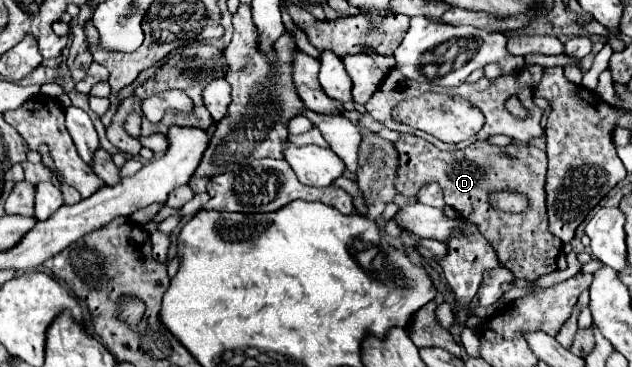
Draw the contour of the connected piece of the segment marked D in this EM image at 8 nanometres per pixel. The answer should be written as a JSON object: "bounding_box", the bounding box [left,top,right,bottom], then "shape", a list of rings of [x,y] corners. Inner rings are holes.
{"bounding_box":[395,135,561,281],"shape":[[[401,135],[395,145],[401,157],[395,187],[401,195],[417,197],[419,189],[425,183],[437,181],[443,189],[445,203],[459,211],[463,219],[473,221],[481,229],[485,239],[495,247],[499,263],[513,271],[517,279],[533,281],[539,275],[557,269],[561,239],[555,239],[555,235],[551,235],[547,229],[547,209],[543,195],[543,183],[547,173],[545,151],[519,143],[511,143],[501,149],[489,145],[487,141],[475,141],[473,145],[459,151],[441,151],[433,143],[415,135]],[[503,153],[509,153],[513,157],[503,157]],[[493,189],[513,189],[525,193],[531,203],[529,211],[523,215],[509,215],[489,207],[487,193]]]}

